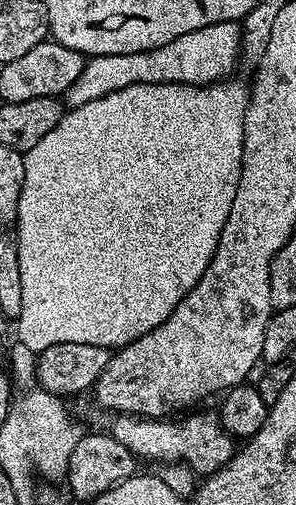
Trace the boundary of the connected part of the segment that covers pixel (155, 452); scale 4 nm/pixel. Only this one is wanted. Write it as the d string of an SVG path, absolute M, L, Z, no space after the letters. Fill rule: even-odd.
M216 412L192 413L185 415L190 417L182 416L180 419L134 419L129 415L118 416L114 420L117 422L113 425L112 440L145 461L186 461L200 475L216 473L233 458L234 438L222 428Z

